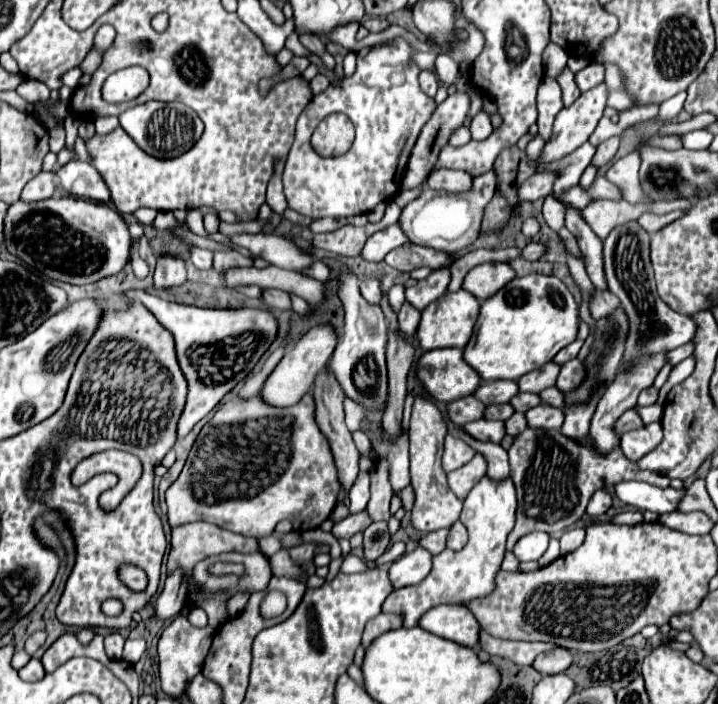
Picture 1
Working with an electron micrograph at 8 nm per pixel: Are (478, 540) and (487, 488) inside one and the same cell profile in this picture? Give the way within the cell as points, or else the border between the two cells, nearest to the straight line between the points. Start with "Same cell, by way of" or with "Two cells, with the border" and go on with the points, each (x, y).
Same cell, by way of (484, 511)

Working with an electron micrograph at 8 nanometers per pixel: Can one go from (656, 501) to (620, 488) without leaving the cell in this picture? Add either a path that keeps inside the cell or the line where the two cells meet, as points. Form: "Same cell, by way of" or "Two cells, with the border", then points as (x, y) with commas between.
Same cell, by way of (655, 498)

